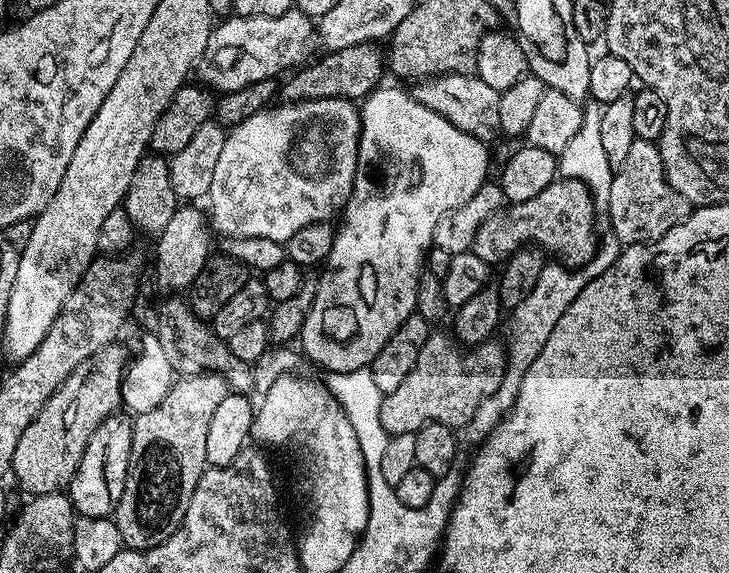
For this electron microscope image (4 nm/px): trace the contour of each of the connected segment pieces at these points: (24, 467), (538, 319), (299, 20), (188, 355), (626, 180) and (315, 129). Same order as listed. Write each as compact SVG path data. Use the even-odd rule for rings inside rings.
M116 342L108 344L98 350L98 354L86 358L86 362L82 362L66 382L62 382L46 406L42 406L38 418L26 426L22 438L18 438L11 475L16 476L21 490L28 492L29 497L67 489L82 462L90 434L94 434L104 419L121 407L120 381L124 378L130 356L118 345Z
M608 238L608 241L599 245L598 251L593 255L592 259L582 268L567 268L565 264L559 262L545 263L541 276L538 277L538 283L534 286L534 290L530 290L530 294L523 302L518 302L518 306L511 309L509 318L506 320L506 328L508 324L508 340L506 339L506 355L508 358L508 368L504 372L502 382L498 386L498 390L494 394L490 394L474 414L472 420L466 426L466 432L473 442L479 442L486 439L492 433L493 428L500 423L500 417L512 409L512 403L516 400L516 395L520 389L520 383L524 377L524 372L534 362L534 358L538 358L538 354L542 350L542 346L546 346L546 338L550 338L550 330L554 330L554 326L558 326L558 318L562 318L562 314L566 314L566 310L570 306L570 302L574 302L574 298L578 298L578 294L582 294L582 290L594 278L598 278L607 268L612 267L612 263L616 261L616 257L622 251L621 245L615 239Z
M295 6L277 16L232 14L213 27L206 50L196 61L194 72L200 75L197 76L199 83L217 93L242 90L242 86L279 77L279 72L287 73L303 65L309 59L312 40L314 44L313 17Z
M168 296L164 300L158 310L158 324L154 330L173 373L185 377L211 372L213 375L223 377L231 391L240 395L252 393L256 384L255 367L235 357L227 341L217 335L205 321L197 318L185 299Z
M638 139L630 146L622 166L613 171L606 207L608 220L612 223L611 235L624 246L651 244L662 238L666 230L682 224L694 210L689 200L682 198L668 185L659 147L653 141Z
M337 96L300 100L297 104L280 102L258 114L250 114L246 122L225 135L222 155L206 197L207 203L212 203L211 223L215 227L217 224L228 238L253 236L284 244L302 226L310 226L310 222L331 221L352 193L359 145L360 108L353 101Z

